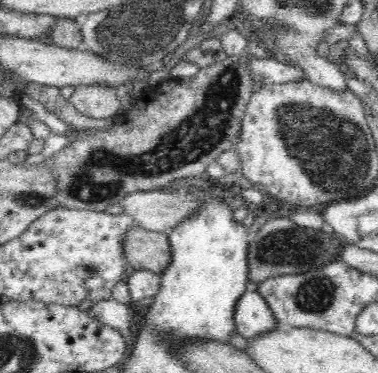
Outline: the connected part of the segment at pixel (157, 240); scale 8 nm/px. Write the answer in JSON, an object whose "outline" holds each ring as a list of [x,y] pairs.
{"outline":[[[134,228],[126,237],[124,245],[130,270],[162,274],[174,259],[171,241],[165,232]]]}

